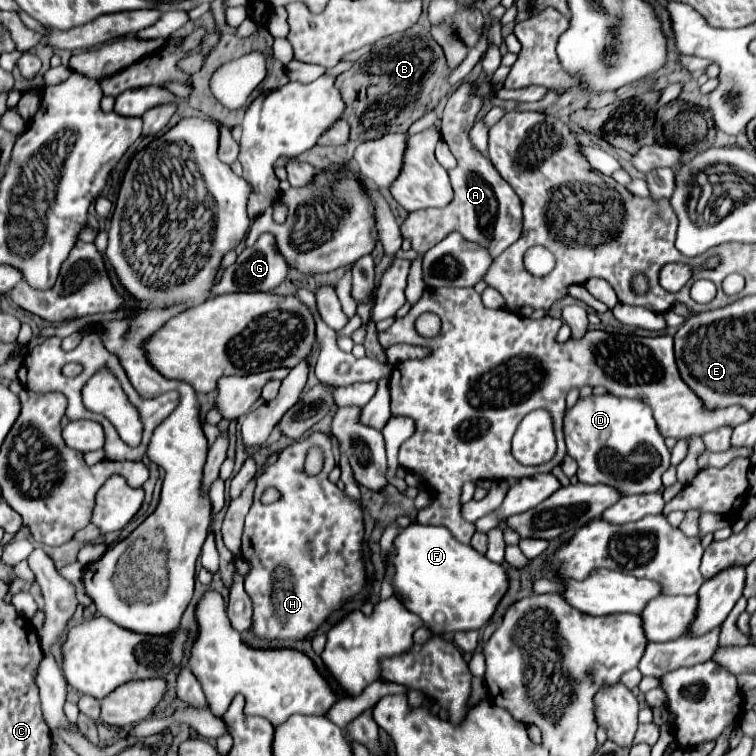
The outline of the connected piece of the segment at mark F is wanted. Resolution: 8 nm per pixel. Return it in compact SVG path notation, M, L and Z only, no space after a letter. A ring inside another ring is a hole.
M412 524L402 530L394 540L396 548L396 576L394 590L404 600L406 608L422 618L422 622L432 630L432 634L458 632L458 630L482 630L494 616L502 596L508 592L508 572L502 564L490 562L484 554L452 538L452 534L440 526Z

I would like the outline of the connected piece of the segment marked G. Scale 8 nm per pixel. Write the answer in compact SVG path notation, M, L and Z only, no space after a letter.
M262 234L254 246L246 248L238 260L224 270L222 278L216 282L216 290L212 294L228 294L228 292L270 292L286 278L288 264L280 250L276 248L276 238L272 234Z

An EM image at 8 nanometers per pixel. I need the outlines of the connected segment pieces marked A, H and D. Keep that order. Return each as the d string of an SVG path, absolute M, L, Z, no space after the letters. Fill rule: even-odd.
M464 80L454 90L444 108L442 138L446 140L446 144L458 160L458 166L450 172L454 200L444 208L416 210L408 214L406 222L402 224L402 238L408 238L412 242L412 250L420 254L428 252L446 234L458 230L464 238L488 246L492 250L492 256L500 256L522 234L522 210L518 194L512 190L512 186L508 186L508 182L504 182L504 178L492 166L490 158L478 152L470 142L470 130L482 104L484 98L478 92L474 92L474 84Z
M312 432L284 448L256 484L254 504L246 516L242 534L242 558L250 564L244 586L254 608L250 632L258 640L304 640L368 586L362 554L366 534L364 512L360 500L348 496L328 480L334 466L332 436L328 432ZM314 444L324 450L326 460L324 468L310 476L304 472L304 458ZM266 488L276 488L280 500L262 504L260 496Z
M602 394L588 398L580 398L572 408L564 414L564 438L568 456L572 456L578 462L578 480L590 482L590 484L608 484L616 486L624 496L630 494L642 494L642 492L656 492L662 482L660 476L670 466L670 450L664 444L664 436L660 434L652 410L646 402L640 402L636 398L620 398L614 394Z

